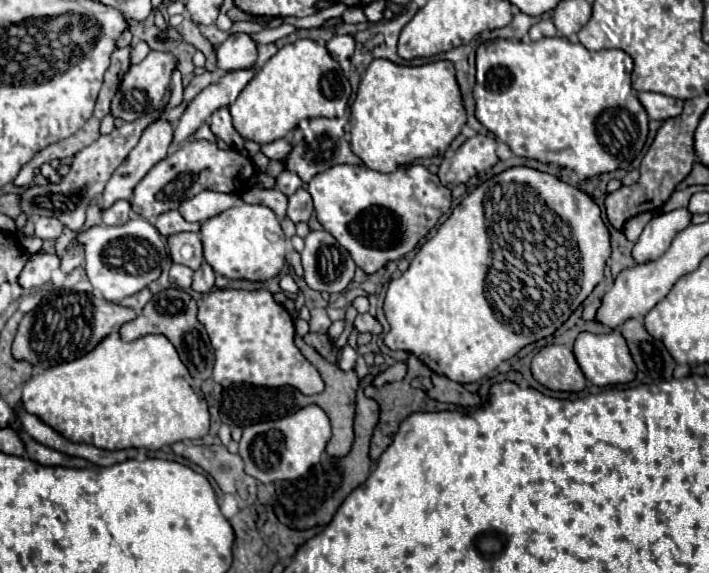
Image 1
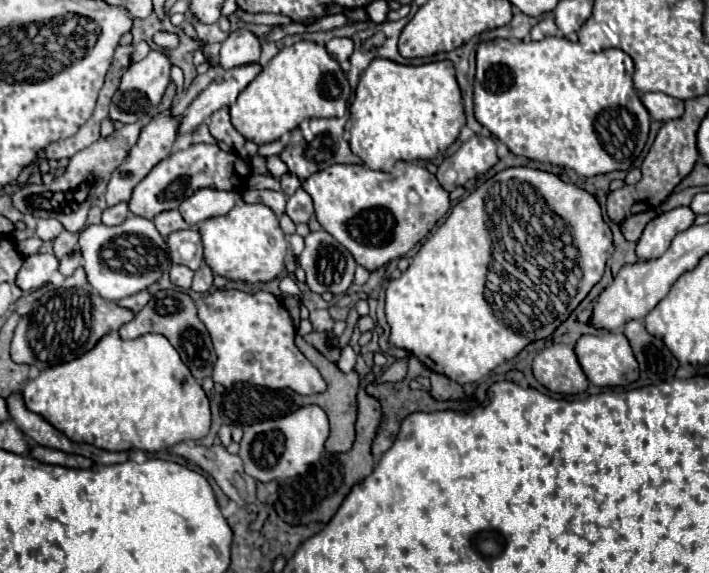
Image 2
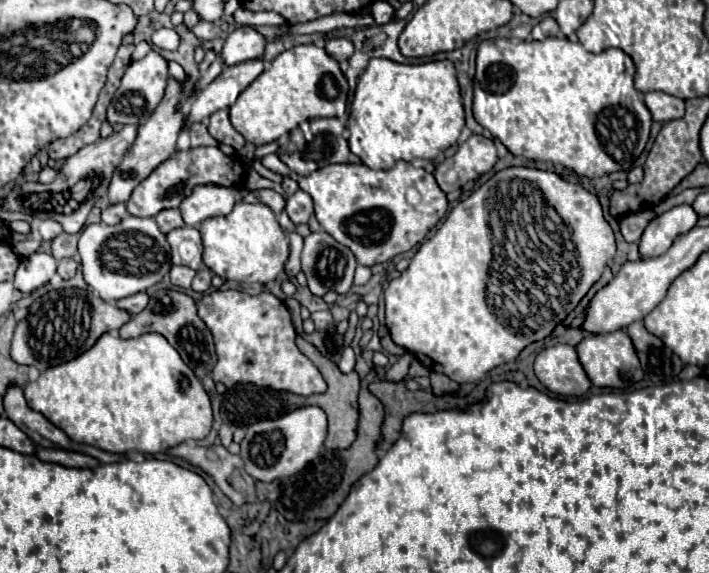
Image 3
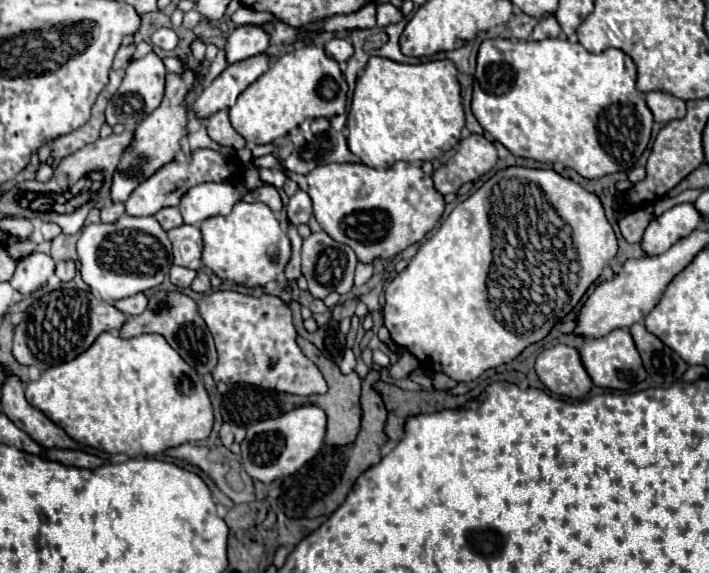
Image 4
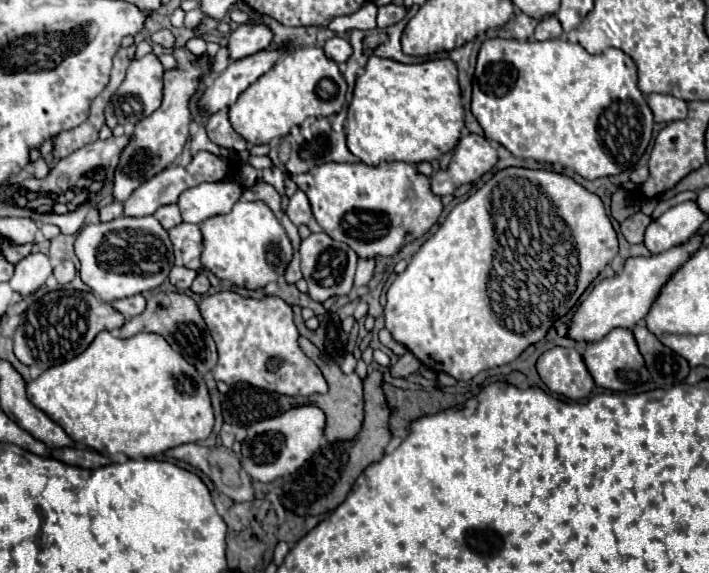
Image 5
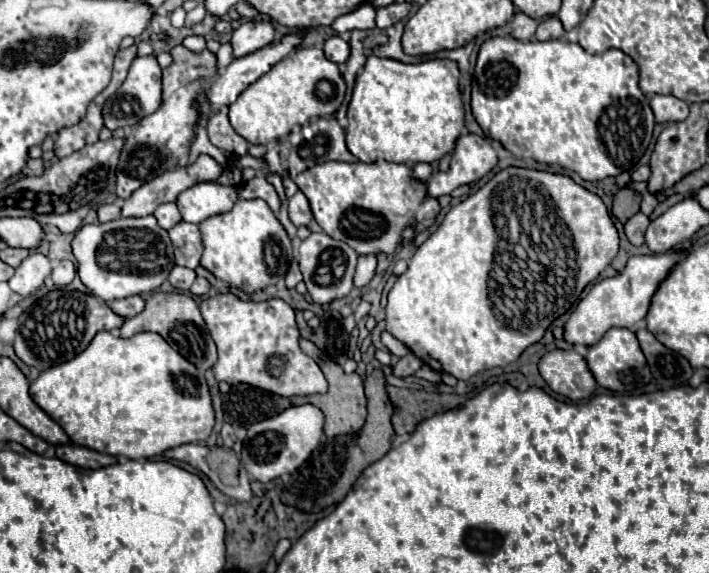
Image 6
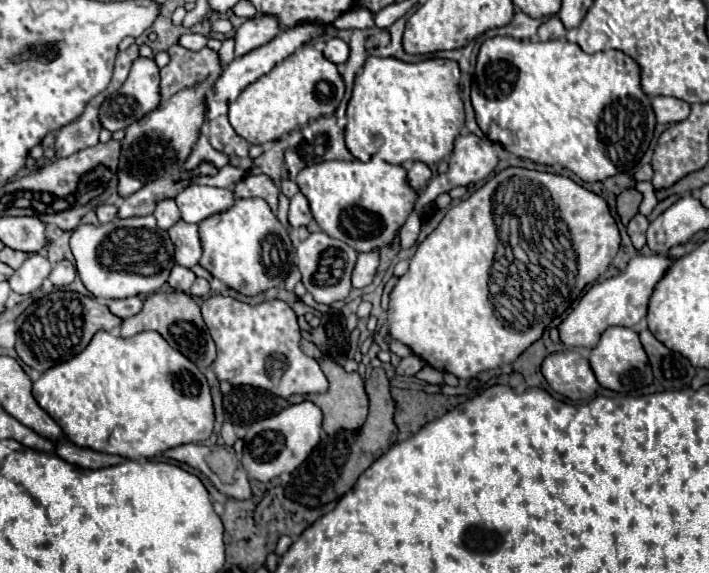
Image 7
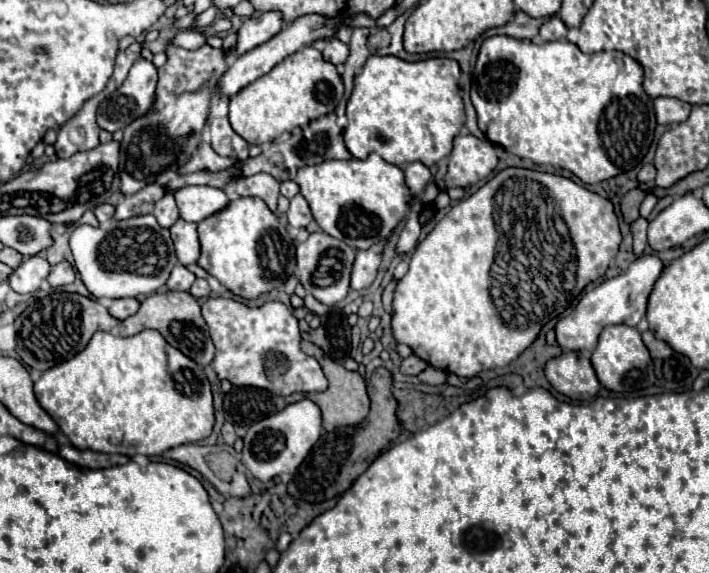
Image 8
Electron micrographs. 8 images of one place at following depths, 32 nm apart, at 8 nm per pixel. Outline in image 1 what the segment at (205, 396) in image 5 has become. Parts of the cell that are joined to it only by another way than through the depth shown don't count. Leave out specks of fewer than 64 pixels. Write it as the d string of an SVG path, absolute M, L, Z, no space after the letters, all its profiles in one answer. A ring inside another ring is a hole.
M112 334L106 336L86 356L52 366L42 374L30 378L22 388L22 404L26 412L42 418L48 426L52 426L70 442L94 444L96 448L104 450L160 450L182 440L198 440L206 436L210 428L208 402L200 386L194 382L188 368L182 364L170 340L160 334L148 334L132 342L126 342Z

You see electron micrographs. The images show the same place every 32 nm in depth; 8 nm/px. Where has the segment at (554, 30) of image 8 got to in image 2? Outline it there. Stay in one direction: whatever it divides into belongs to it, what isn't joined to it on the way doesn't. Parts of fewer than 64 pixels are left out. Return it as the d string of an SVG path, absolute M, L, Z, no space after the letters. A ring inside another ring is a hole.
M552 18L540 20L540 22L532 28L532 32L530 32L530 38L532 38L532 40L542 40L542 38L546 38L546 36L558 36L558 26L556 26L556 22L554 22Z

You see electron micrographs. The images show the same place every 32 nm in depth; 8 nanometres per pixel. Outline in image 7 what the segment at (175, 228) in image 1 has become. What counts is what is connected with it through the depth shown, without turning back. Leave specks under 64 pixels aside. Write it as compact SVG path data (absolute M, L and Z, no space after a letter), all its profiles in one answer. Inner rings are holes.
M164 198L156 204L154 216L156 216L160 228L170 228L180 220L180 210L172 198Z

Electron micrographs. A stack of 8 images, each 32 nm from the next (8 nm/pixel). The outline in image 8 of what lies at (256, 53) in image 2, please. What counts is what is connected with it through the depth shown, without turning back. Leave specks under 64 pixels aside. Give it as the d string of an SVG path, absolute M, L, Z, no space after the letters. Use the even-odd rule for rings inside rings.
M270 10L248 18L238 30L238 42L236 42L238 54L244 54L268 42L272 36L276 36L282 30L282 26L284 26L284 16L280 10Z

